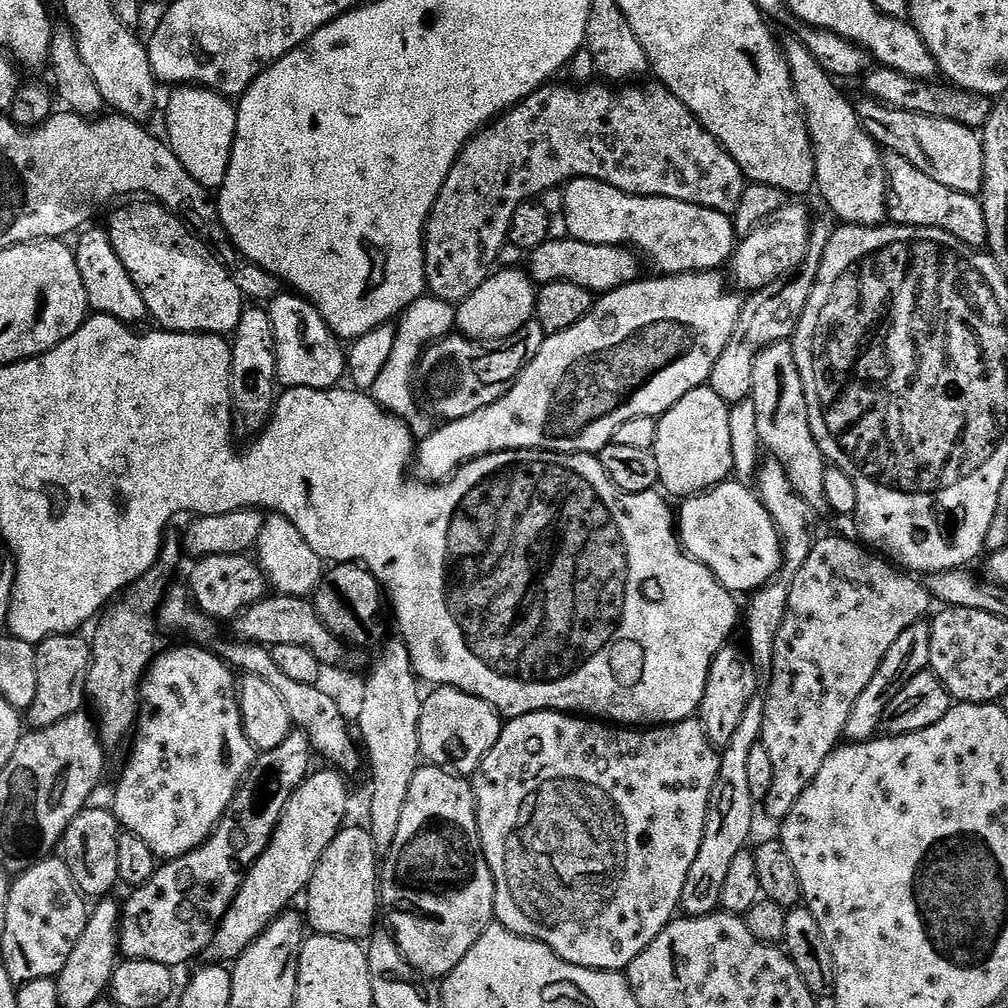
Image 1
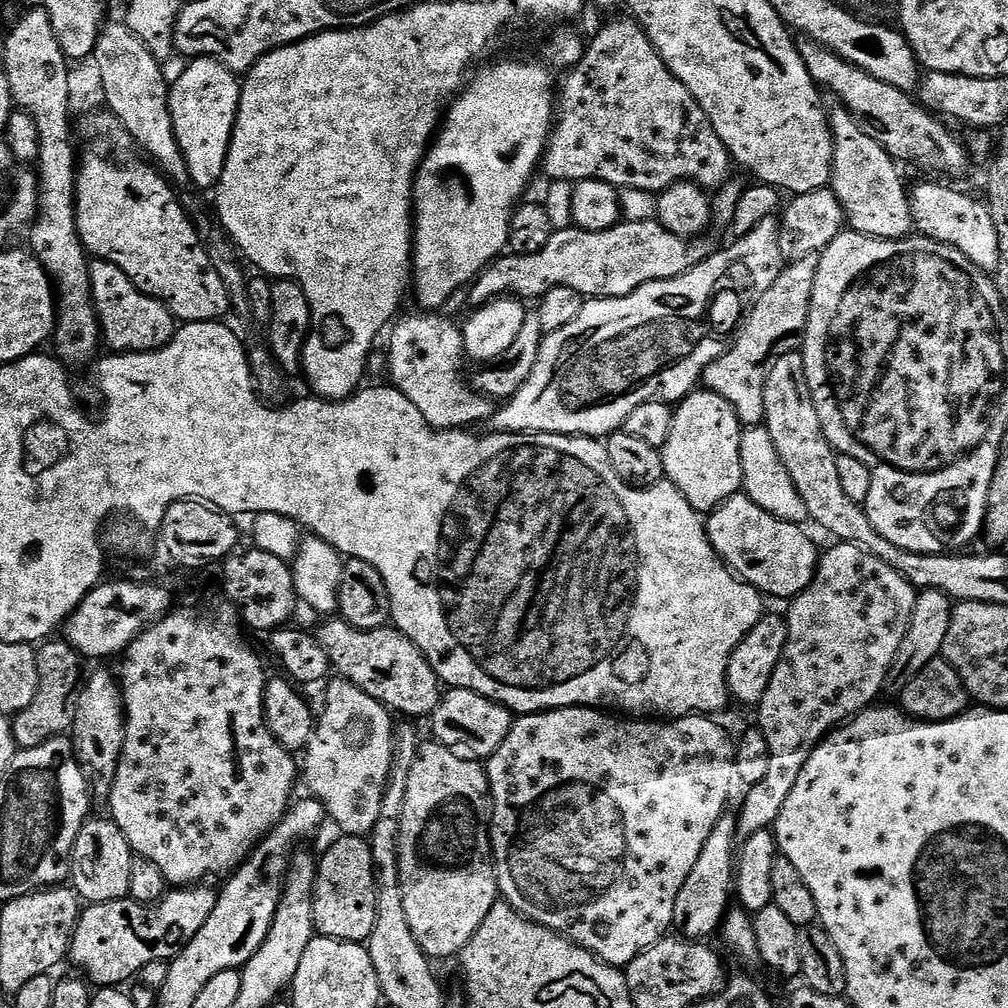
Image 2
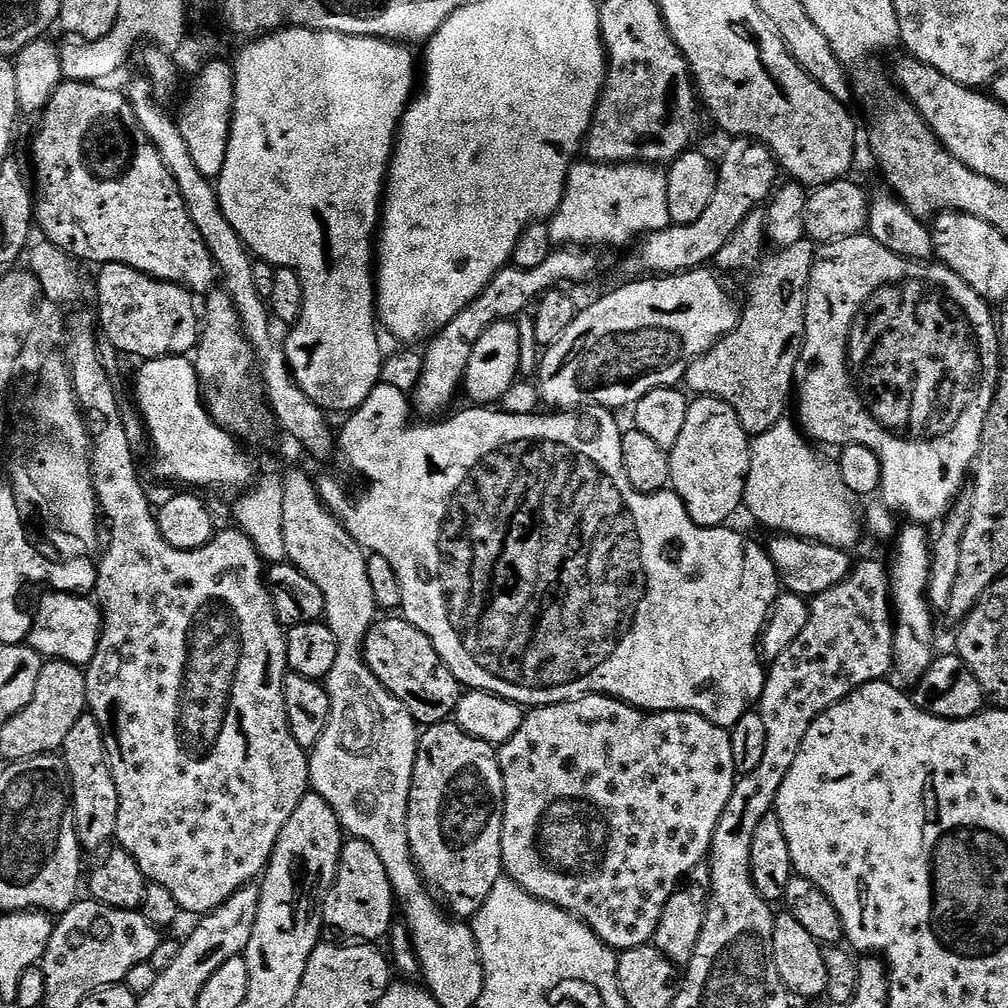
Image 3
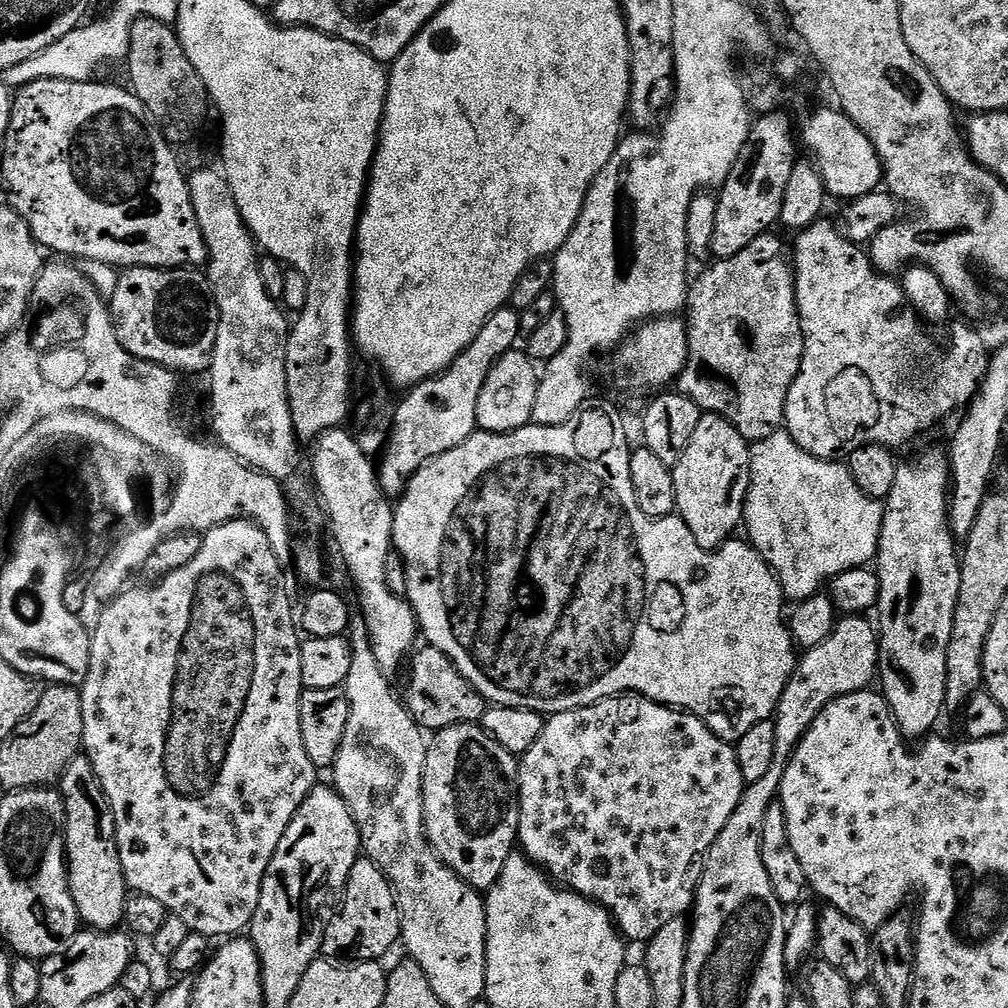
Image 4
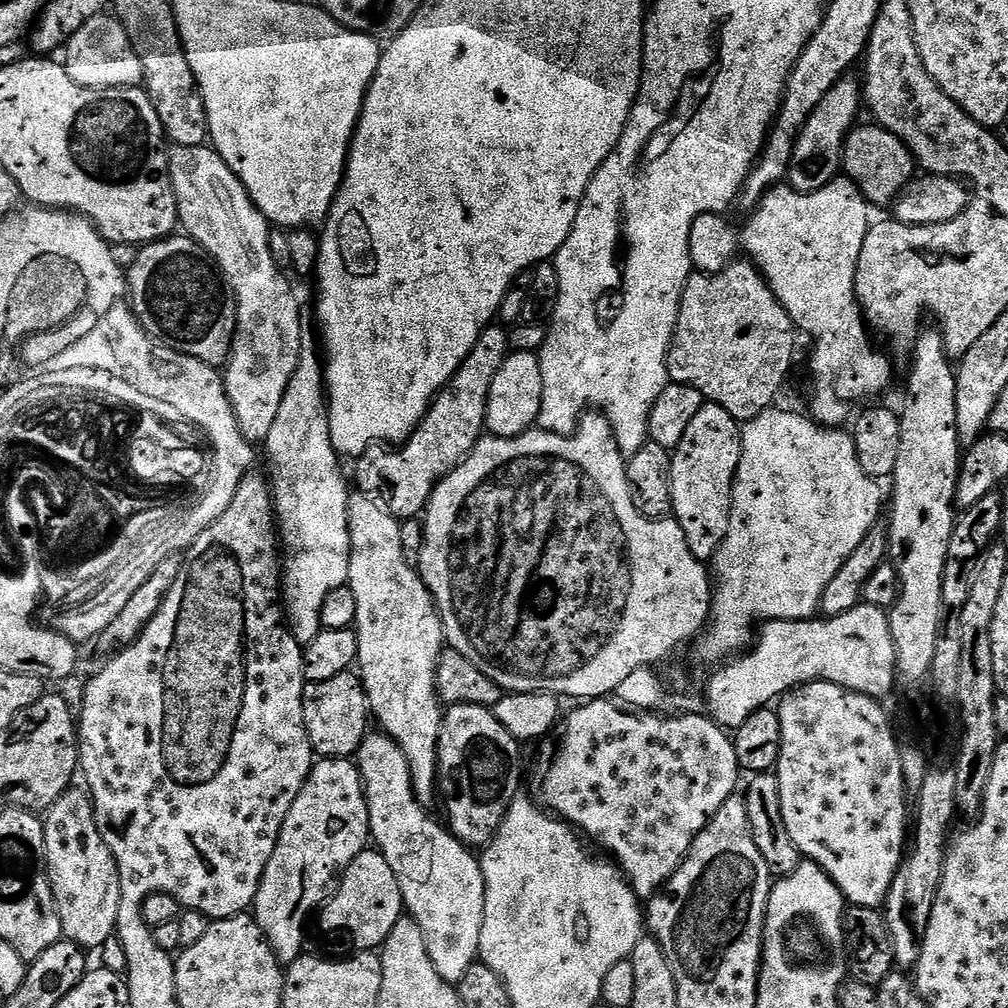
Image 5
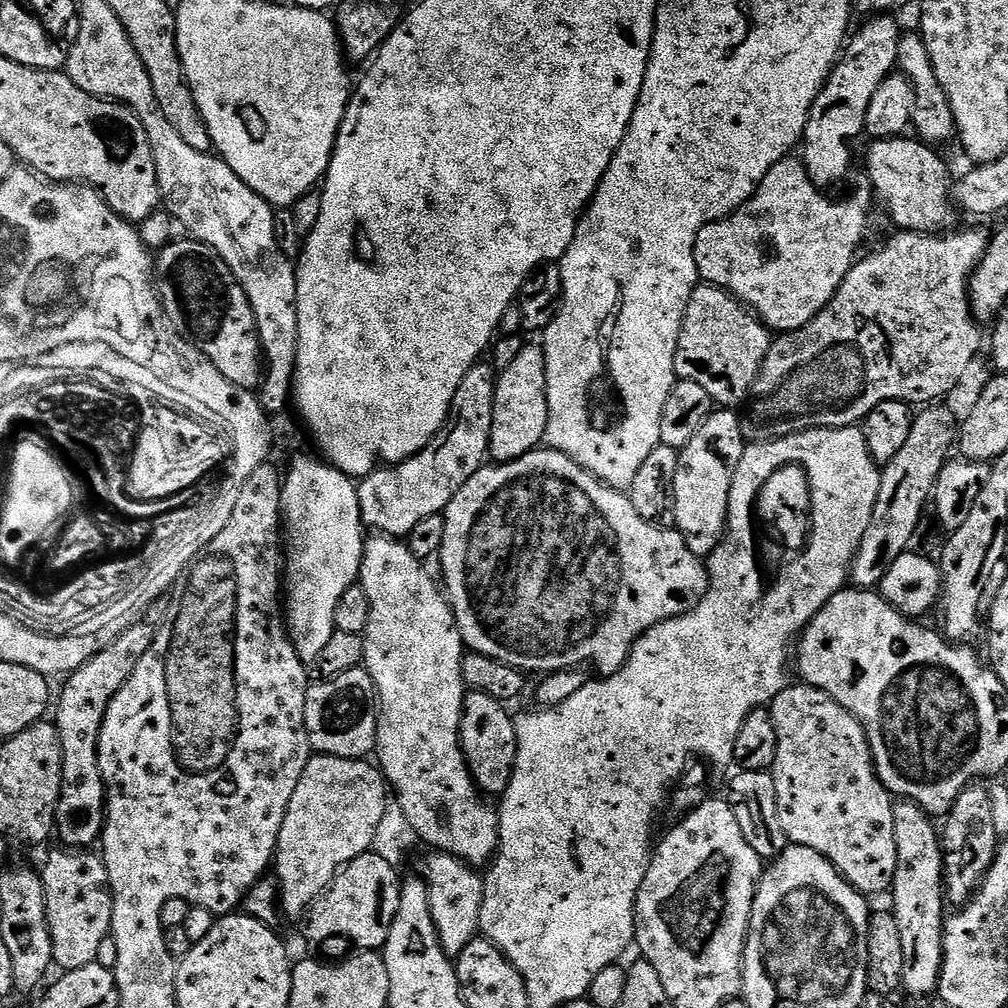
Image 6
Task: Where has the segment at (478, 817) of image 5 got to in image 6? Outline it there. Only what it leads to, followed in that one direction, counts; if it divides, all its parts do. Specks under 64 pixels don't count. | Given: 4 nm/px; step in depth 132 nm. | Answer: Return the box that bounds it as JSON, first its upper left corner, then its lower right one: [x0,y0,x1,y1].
[460,691,516,797]

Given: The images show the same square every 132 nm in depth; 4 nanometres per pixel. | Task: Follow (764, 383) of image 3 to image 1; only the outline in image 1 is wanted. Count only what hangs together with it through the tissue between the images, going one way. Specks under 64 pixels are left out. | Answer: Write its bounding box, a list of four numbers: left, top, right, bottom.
[710,222,832,405]

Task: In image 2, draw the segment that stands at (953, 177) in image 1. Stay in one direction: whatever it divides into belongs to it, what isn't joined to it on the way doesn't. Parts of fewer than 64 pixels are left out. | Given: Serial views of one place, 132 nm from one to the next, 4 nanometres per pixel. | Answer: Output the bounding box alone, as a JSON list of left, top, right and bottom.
[798,38,970,172]

